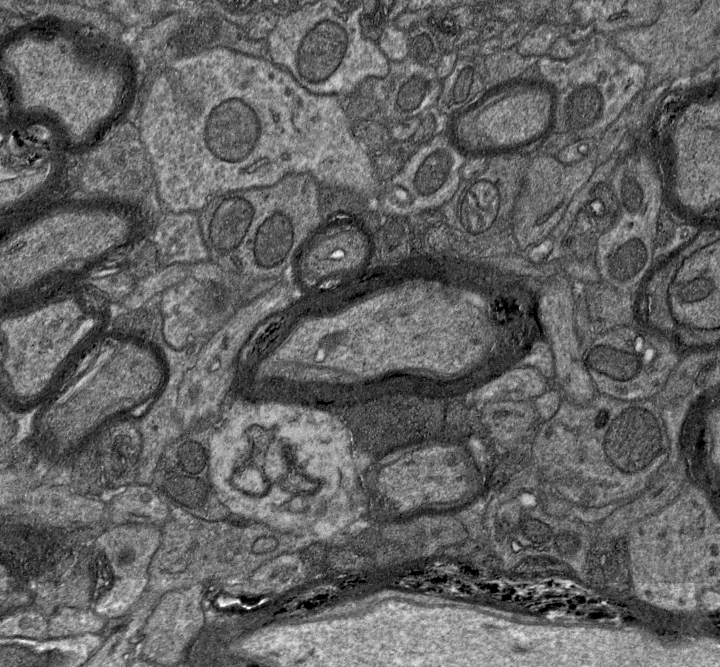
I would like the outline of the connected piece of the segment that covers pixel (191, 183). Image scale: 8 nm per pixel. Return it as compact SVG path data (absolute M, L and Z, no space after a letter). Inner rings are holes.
M224 46L209 48L199 53L180 57L153 81L139 117L141 142L150 158L159 199L166 211L173 213L201 212L213 199L225 194L251 188L269 187L291 174L310 174L319 186L330 186L351 191L366 199L376 199L381 193L381 182L376 174L372 155L352 133L352 123L345 114L345 98L328 94L313 94L298 84L286 70L269 59L249 56Z

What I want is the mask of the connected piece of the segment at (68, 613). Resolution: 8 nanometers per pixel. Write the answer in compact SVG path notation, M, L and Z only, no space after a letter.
M65 607L57 611L48 619L48 637L64 638L84 633L101 633L106 625L106 622L107 619L96 614L92 608Z

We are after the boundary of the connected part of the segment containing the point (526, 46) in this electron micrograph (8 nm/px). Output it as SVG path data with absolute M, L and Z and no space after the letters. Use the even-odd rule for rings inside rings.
M551 20L540 21L516 45L522 56L542 56L548 54L552 43L563 34L562 27Z

